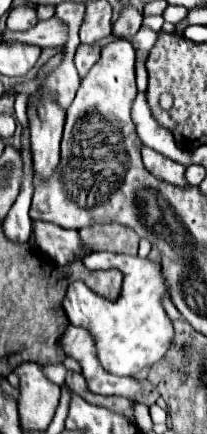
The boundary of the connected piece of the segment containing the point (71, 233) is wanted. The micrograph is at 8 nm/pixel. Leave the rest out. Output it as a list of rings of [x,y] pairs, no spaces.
[[[35,222],[33,230],[39,250],[57,266],[67,266],[73,260],[83,260],[91,252],[87,248],[81,248],[81,238],[77,230],[65,230],[47,222]]]

